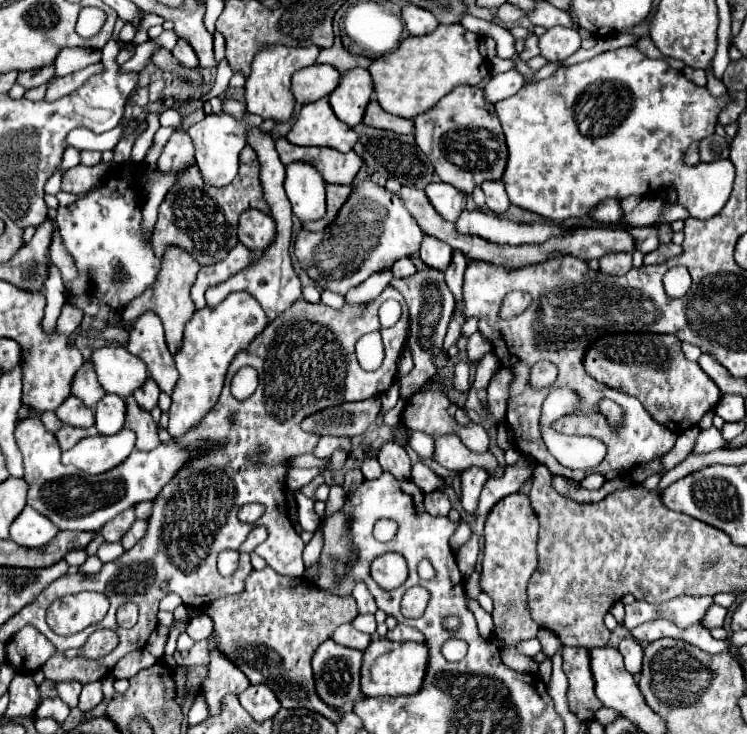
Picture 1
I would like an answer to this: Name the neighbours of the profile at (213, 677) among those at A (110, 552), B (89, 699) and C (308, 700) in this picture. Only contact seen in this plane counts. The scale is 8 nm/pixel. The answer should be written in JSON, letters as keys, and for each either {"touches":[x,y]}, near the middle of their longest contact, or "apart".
{"A":"apart","B":"apart","C":{"touches":[238,669]}}

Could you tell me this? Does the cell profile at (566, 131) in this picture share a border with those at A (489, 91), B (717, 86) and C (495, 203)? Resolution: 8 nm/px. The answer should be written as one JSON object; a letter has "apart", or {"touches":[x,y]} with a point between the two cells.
{"A":{"touches":[511,95]},"B":{"touches":[714,95]},"C":{"touches":[506,192]}}

